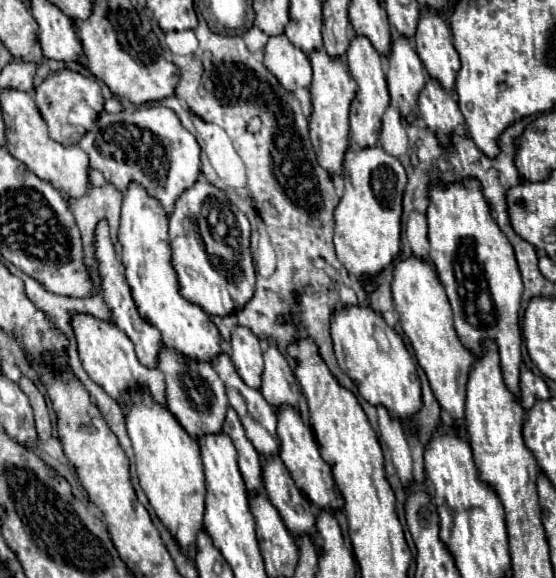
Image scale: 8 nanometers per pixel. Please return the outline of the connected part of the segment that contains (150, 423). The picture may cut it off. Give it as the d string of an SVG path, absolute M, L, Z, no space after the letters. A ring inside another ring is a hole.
M140 390L136 394L124 394L126 404L126 428L134 446L136 474L140 486L154 508L160 522L172 532L174 540L186 554L194 554L196 538L204 530L204 500L206 500L206 480L202 470L200 448L192 440L178 420L156 404L148 392Z

